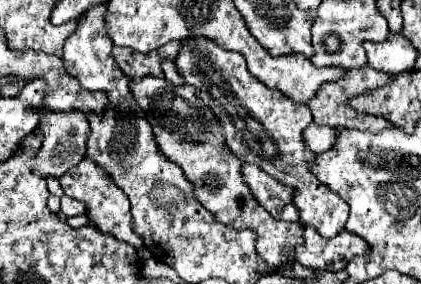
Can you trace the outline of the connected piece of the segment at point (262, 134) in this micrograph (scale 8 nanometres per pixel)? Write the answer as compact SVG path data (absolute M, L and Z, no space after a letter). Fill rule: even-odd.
M205 36L183 40L175 66L183 76L183 82L193 86L203 104L207 104L219 118L231 152L235 152L241 162L257 164L275 180L295 188L293 202L299 208L305 226L315 226L325 238L343 230L349 216L347 202L311 176L307 166L311 158L315 158L315 154L305 148L301 136L303 128L311 124L311 110L307 106L291 104L281 92L265 88L265 84L247 70L245 56L227 50Z

